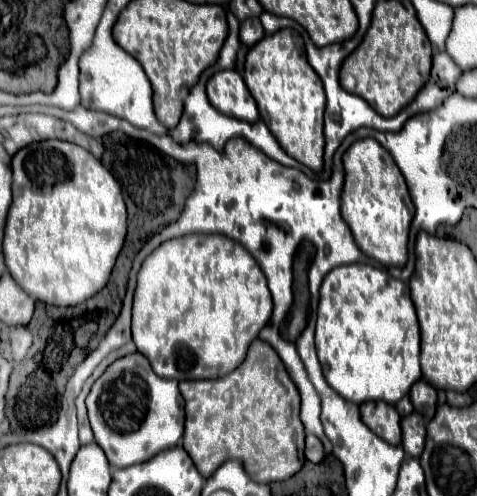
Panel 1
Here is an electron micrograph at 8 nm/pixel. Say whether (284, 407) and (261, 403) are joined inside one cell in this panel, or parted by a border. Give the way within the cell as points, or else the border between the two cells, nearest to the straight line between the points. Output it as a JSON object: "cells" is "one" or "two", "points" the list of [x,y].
{"cells":"one","points":[[273,406]]}

